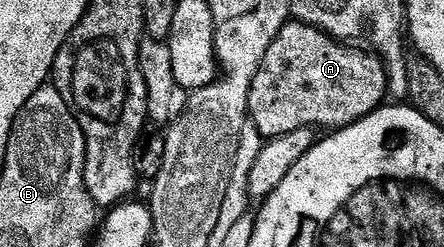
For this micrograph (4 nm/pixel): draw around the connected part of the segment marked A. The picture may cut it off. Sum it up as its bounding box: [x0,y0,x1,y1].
[247,19,388,139]

